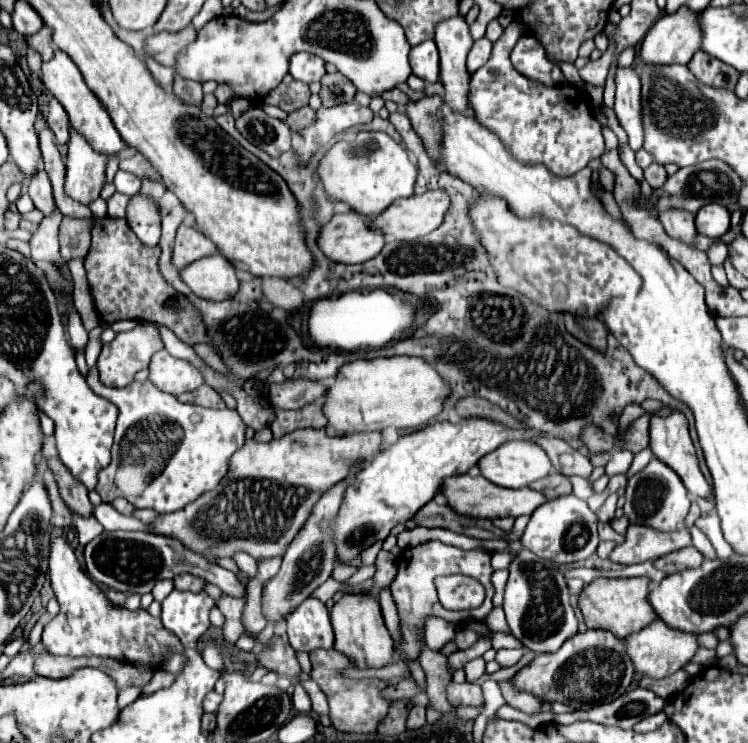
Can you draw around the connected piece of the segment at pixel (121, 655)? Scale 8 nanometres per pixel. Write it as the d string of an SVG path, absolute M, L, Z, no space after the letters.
M52 535L50 539L48 575L52 591L60 603L60 613L46 623L42 633L42 643L48 653L72 657L112 657L116 661L148 665L154 671L160 669L170 651L182 653L180 641L168 629L164 629L160 619L154 619L144 609L128 611L112 605L104 597L102 589L82 571L72 547L64 537Z

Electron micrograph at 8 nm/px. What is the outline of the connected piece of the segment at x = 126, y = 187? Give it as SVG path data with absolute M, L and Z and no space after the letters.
M118 171L114 177L114 187L118 193L124 193L128 197L134 197L140 191L140 179L134 173Z

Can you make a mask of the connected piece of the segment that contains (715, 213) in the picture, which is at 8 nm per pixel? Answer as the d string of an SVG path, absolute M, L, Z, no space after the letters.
M710 203L696 213L696 229L700 235L718 239L730 229L730 213L726 207Z

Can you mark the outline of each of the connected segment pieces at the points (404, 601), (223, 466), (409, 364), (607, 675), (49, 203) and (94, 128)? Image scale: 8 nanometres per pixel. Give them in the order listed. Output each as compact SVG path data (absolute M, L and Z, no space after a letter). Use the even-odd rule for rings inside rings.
M428 541L416 547L408 547L398 555L398 575L392 583L392 597L396 601L398 607L398 615L400 615L400 629L402 629L402 649L410 659L418 659L420 653L420 643L416 637L416 627L424 625L424 617L428 615L436 615L436 617L444 617L446 621L454 621L454 623L462 623L462 621L476 621L476 619L484 619L490 611L492 611L492 597L494 597L494 587L490 583L490 575L492 575L492 565L490 565L490 553L488 551L464 551L452 545L444 545L440 541ZM442 575L468 575L478 579L484 589L486 589L486 599L482 603L482 607L478 609L470 609L470 611L448 611L440 605L438 595L436 595L436 585L434 579L442 577Z
M96 367L88 371L86 381L96 395L112 401L120 409L116 423L116 437L112 445L112 463L98 473L96 491L104 503L112 503L116 497L126 497L138 509L150 507L160 515L174 513L184 505L196 501L196 497L204 495L206 491L216 489L216 485L228 473L228 459L244 445L246 425L240 419L240 415L232 409L216 411L216 409L204 409L200 405L180 403L174 395L156 389L156 385L152 385L150 381L144 383L134 381L122 389L106 387L100 383ZM122 471L128 473L128 479L118 479L118 473Z
M376 357L376 359L358 359L346 363L340 373L336 375L336 383L326 393L324 415L328 417L326 433L330 437L350 435L350 433L364 433L364 431L382 431L386 427L396 429L420 429L430 419L442 413L444 401L448 399L450 389L448 381L428 365L422 357Z
M586 631L570 637L558 651L536 655L536 659L514 675L516 687L544 697L548 701L560 701L576 709L592 709L614 701L624 691L628 691L634 677L632 659L626 655L626 645L622 639L608 631Z
M44 171L36 173L32 177L28 193L30 193L36 209L42 211L44 217L50 217L54 213L56 205L54 205L54 199L52 199L52 187L50 187L50 179L48 179L48 175Z
M54 49L54 57L50 61L42 63L40 79L42 79L44 87L64 105L64 109L66 109L66 113L70 117L72 129L76 129L80 135L84 135L84 139L92 145L92 149L96 149L98 153L102 153L106 157L120 155L122 151L128 149L128 145L120 137L118 129L114 127L108 111L104 109L104 105L100 103L100 99L88 89L82 73L80 73L80 69L76 67L76 63L64 51Z

